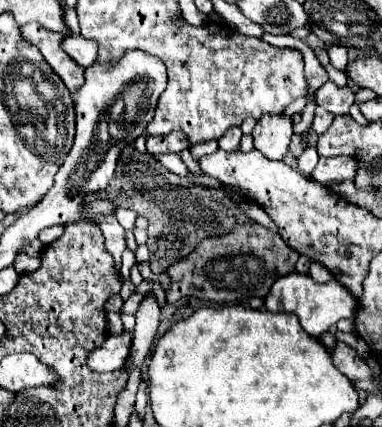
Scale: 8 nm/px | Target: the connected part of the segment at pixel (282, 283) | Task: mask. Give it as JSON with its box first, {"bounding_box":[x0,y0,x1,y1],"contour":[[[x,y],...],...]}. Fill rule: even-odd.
{"bounding_box":[265,271,357,337],"contour":[[[295,271],[295,273],[289,273],[287,277],[279,277],[275,281],[275,285],[271,287],[271,293],[265,297],[265,307],[273,313],[277,313],[277,311],[295,313],[301,321],[301,327],[309,335],[321,337],[321,333],[325,333],[339,319],[343,319],[343,317],[353,319],[355,311],[357,311],[357,301],[335,279],[331,279],[329,283],[315,283],[309,275],[303,275],[303,273]]]}

